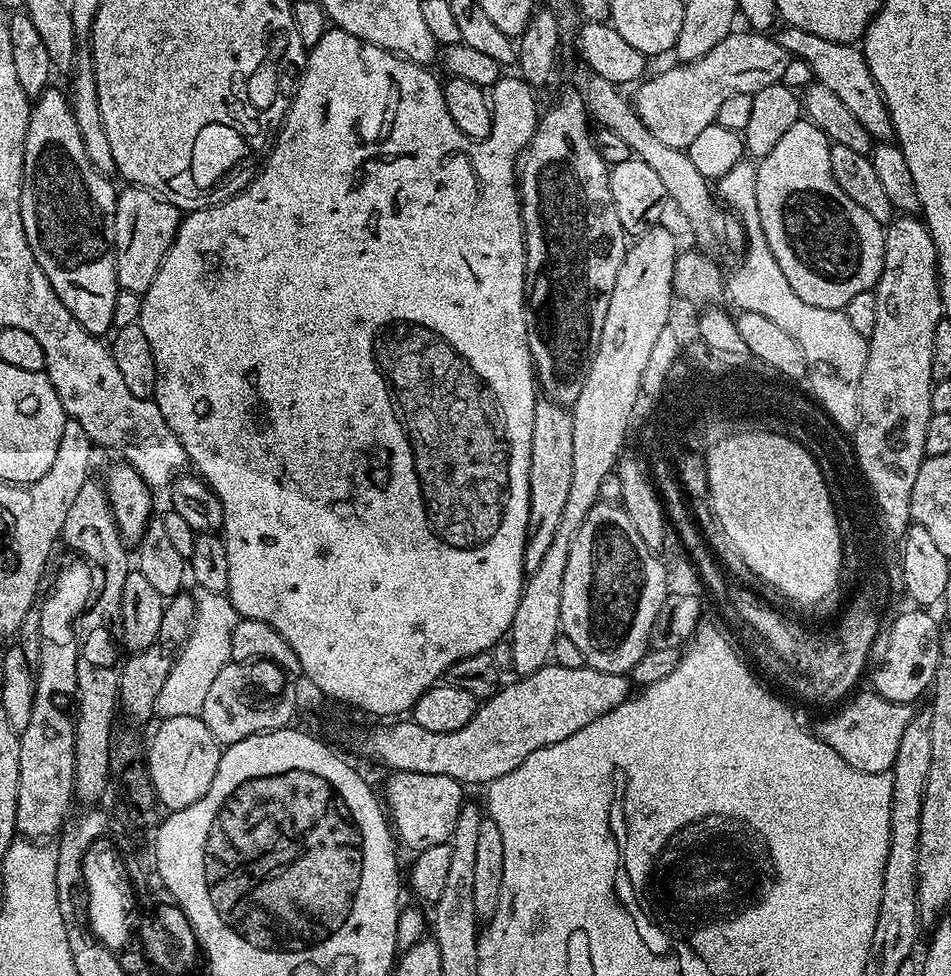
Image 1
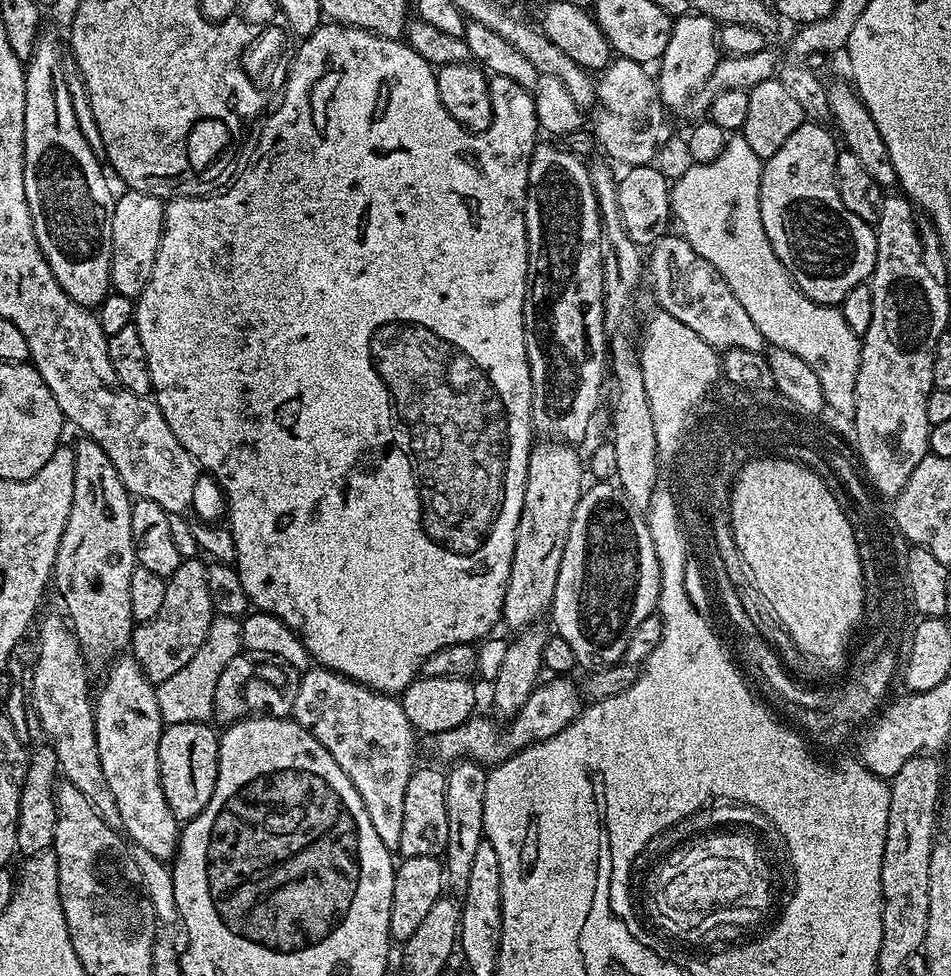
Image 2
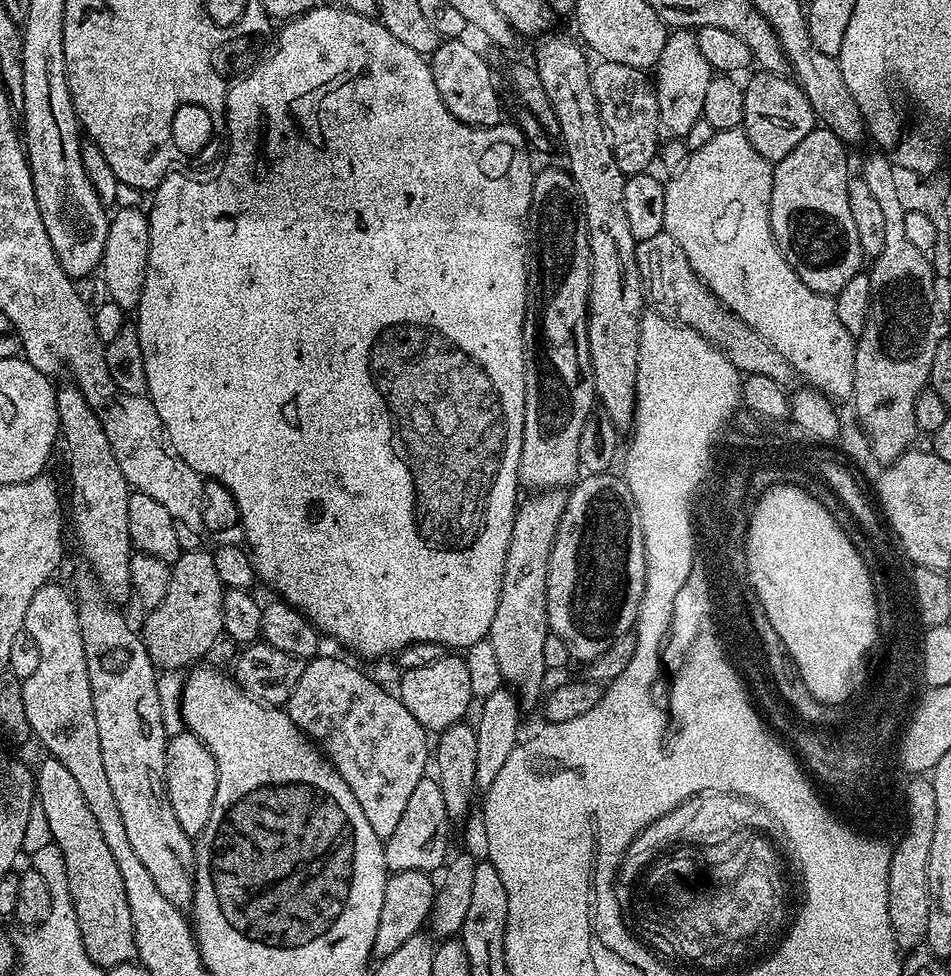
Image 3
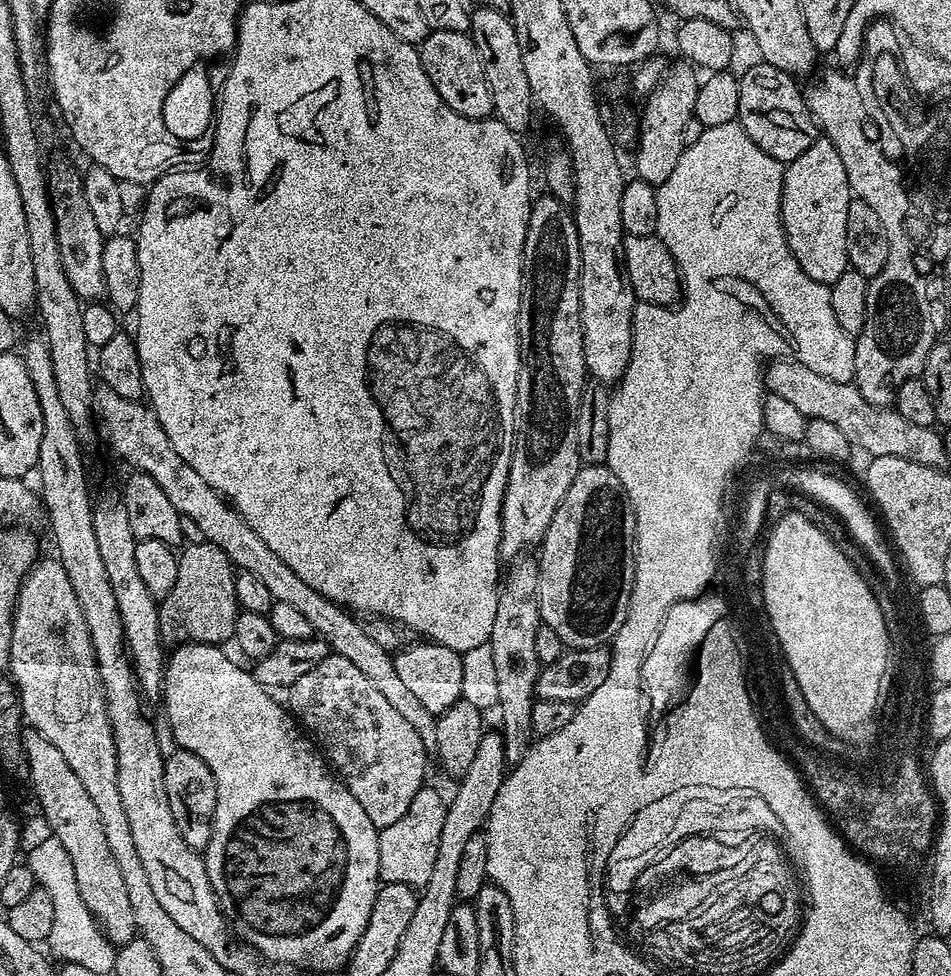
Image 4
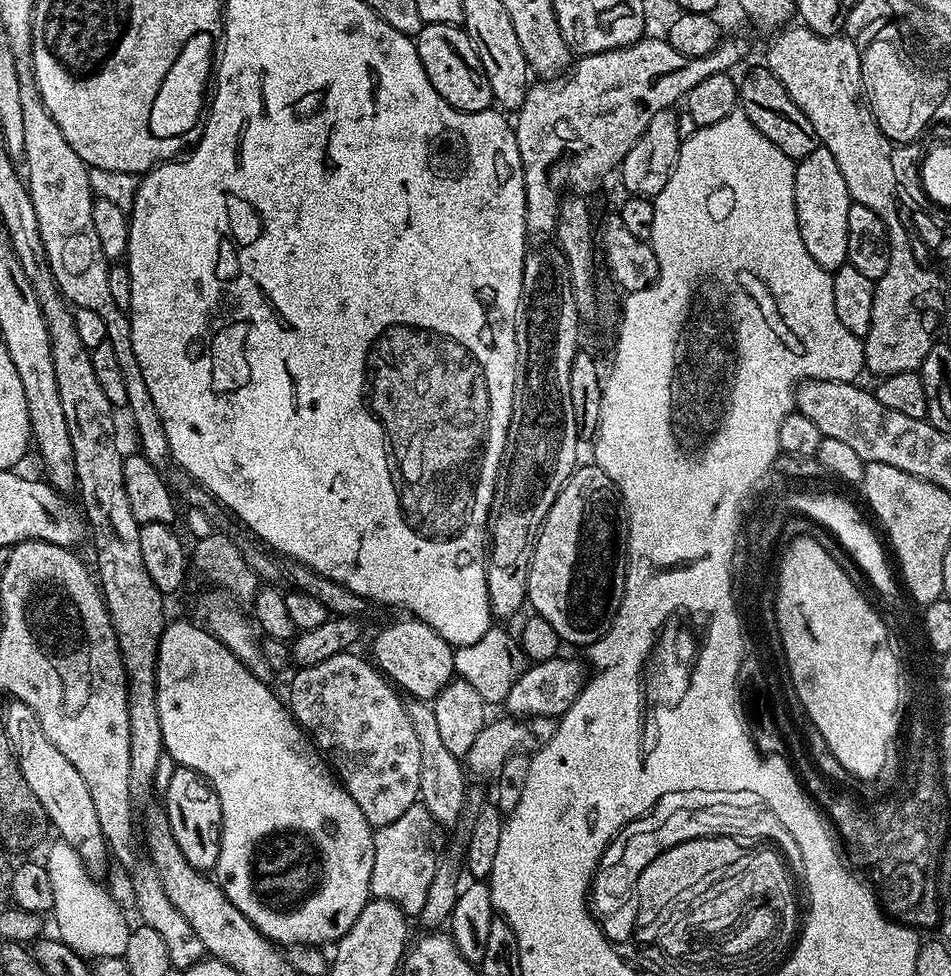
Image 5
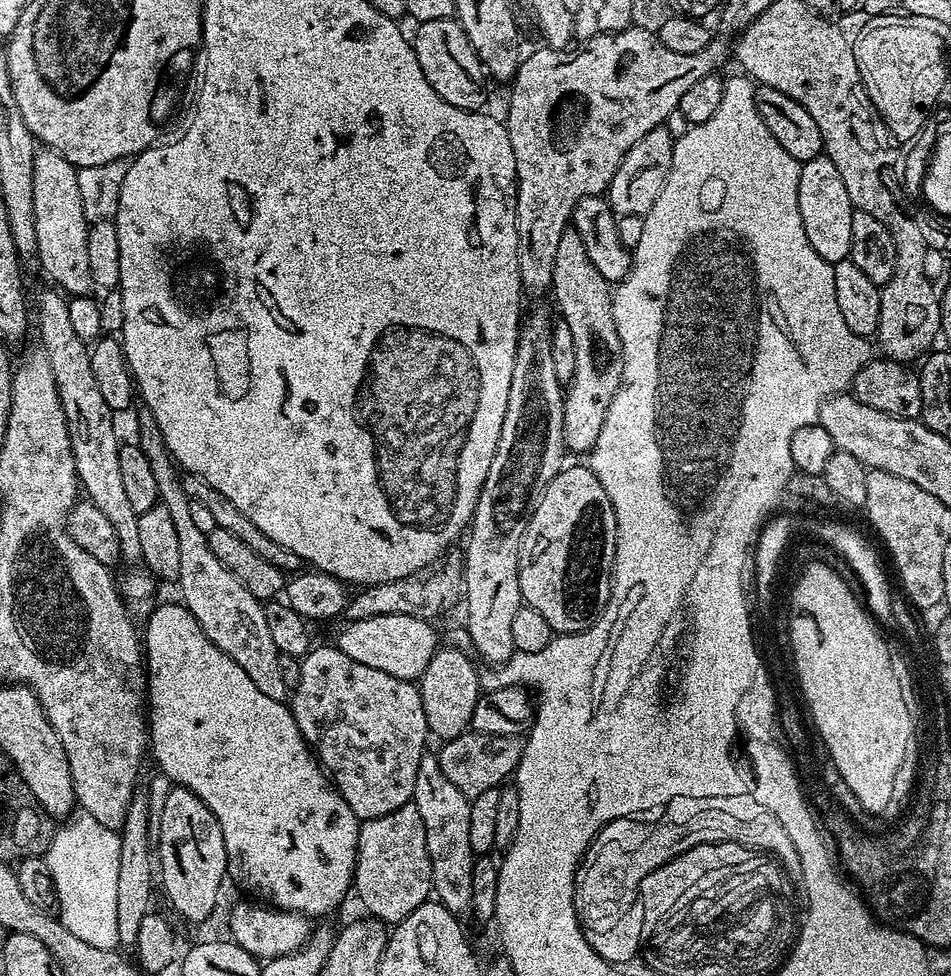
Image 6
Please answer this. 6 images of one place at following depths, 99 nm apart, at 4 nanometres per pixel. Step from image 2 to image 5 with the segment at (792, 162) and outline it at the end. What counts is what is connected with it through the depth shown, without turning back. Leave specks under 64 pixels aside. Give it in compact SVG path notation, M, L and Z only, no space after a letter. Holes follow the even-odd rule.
M818 146L798 161L794 174L794 206L798 230L802 234L806 254L810 254L818 266L830 273L848 263L846 214L850 214L853 202L846 190L846 178L842 178L842 170L838 170L838 162L834 162L834 154L830 154L830 150Z

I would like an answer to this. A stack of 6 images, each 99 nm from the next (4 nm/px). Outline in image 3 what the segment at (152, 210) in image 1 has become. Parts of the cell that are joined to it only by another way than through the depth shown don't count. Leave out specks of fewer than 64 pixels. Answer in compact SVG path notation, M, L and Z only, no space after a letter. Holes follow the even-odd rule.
M117 207L111 213L106 230L106 250L100 259L99 275L104 275L107 299L122 309L134 310L140 305L146 278L146 262L150 254L150 226L147 211Z

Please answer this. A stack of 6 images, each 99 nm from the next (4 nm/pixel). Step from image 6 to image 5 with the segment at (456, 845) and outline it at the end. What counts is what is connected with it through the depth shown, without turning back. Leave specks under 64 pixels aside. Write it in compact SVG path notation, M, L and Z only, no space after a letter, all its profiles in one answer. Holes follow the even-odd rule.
M409 699L404 705L406 714L410 718L410 726L414 726L414 735L418 738L418 754L422 757L420 763L420 794L419 799L430 810L430 814L435 818L437 825L456 824L460 820L460 815L466 812L466 768L462 763L461 757L450 754L450 749L442 743L438 731L438 718L434 714L431 703Z

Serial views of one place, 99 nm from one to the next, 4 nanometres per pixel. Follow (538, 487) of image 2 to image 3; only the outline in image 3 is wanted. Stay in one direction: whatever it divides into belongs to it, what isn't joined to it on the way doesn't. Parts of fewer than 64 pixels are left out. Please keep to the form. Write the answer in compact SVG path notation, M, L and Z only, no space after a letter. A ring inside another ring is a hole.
M549 490L531 497L519 505L510 534L510 546L506 550L506 562L502 570L502 586L498 598L498 610L494 610L494 622L486 644L492 647L496 668L505 685L516 693L521 709L528 710L541 703L546 669L542 650L545 649L548 627L548 603L546 602L546 578L550 570L550 554L562 514L566 510L567 495L560 490Z

